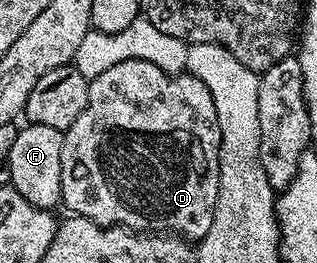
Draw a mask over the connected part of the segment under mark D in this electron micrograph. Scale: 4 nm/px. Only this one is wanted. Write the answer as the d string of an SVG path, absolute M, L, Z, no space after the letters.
M127 59L90 79L87 87L87 107L73 120L71 127L63 131L61 148L61 192L62 205L68 206L71 214L93 220L98 226L125 226L136 232L170 232L188 240L201 240L213 224L213 216L219 199L219 149L221 128L217 120L217 108L209 88L200 78L190 72L167 73L145 59Z

